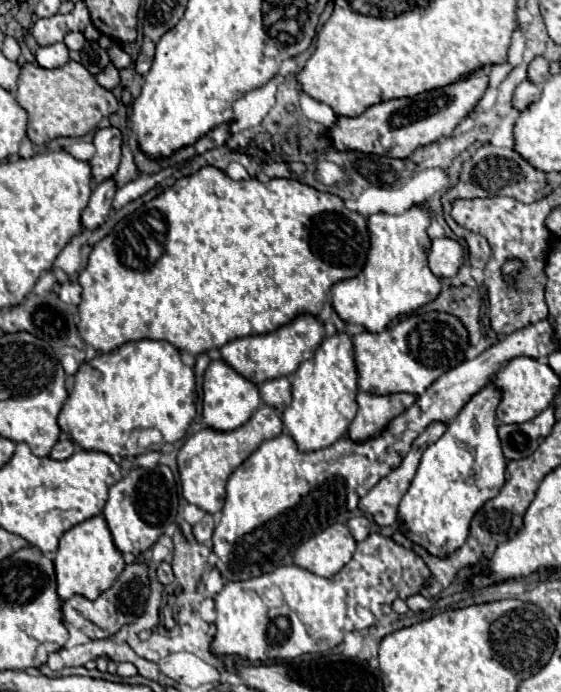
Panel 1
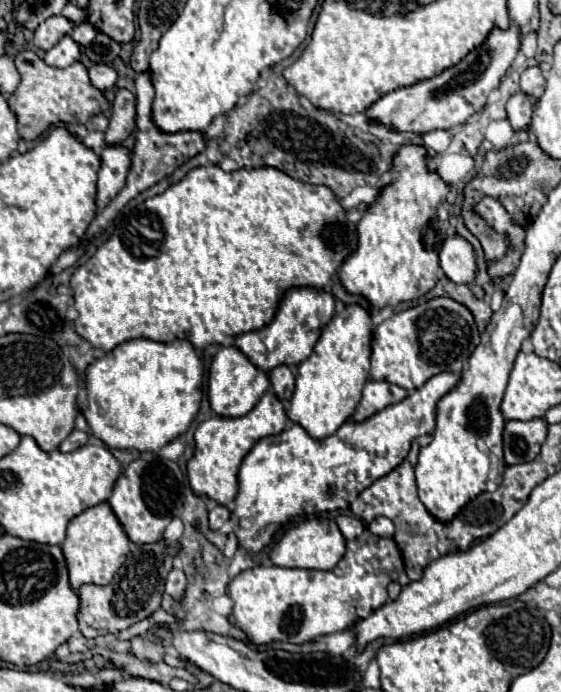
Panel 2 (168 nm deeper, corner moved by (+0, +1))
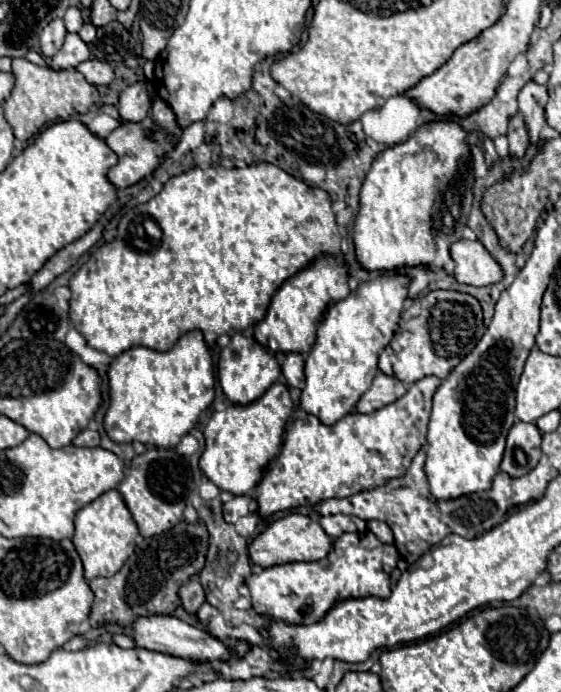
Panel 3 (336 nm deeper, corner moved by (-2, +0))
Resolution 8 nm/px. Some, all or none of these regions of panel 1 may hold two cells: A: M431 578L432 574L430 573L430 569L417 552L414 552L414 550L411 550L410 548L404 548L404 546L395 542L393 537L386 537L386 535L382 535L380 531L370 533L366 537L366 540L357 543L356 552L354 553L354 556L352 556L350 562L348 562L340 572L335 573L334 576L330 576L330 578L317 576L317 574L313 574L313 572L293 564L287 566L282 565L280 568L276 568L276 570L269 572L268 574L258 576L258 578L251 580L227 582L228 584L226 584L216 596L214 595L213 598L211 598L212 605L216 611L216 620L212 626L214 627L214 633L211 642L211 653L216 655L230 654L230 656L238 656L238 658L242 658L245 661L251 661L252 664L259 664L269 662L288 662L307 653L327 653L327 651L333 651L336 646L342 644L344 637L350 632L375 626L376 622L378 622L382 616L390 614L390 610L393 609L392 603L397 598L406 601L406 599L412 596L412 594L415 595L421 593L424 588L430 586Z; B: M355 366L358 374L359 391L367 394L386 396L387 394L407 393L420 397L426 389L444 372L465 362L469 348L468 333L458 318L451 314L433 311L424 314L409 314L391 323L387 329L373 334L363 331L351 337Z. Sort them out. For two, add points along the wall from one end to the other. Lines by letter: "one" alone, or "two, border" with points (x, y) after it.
A: one
B: one

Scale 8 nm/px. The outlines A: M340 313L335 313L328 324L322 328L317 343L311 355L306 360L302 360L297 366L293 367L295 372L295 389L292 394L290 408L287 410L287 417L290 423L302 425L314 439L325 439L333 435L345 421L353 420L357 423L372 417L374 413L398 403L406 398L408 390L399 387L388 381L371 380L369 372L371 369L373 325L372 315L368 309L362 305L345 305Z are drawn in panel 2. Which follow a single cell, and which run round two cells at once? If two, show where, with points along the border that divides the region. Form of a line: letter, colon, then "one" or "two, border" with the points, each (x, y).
A: two, border (369, 378), (363, 384), (352, 418)

